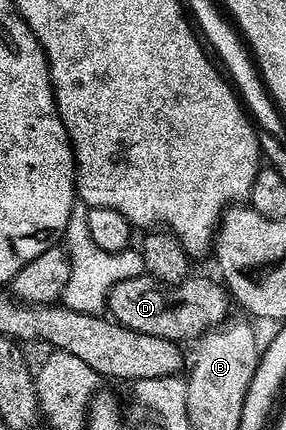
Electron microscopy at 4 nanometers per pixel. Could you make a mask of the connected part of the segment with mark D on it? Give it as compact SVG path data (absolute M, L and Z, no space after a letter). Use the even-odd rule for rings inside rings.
M141 275L114 283L106 300L106 313L111 320L130 331L185 343L203 337L208 330L221 324L229 316L228 305L230 294L223 284L216 282L215 285L204 277L190 275L181 285L161 285L153 277Z

